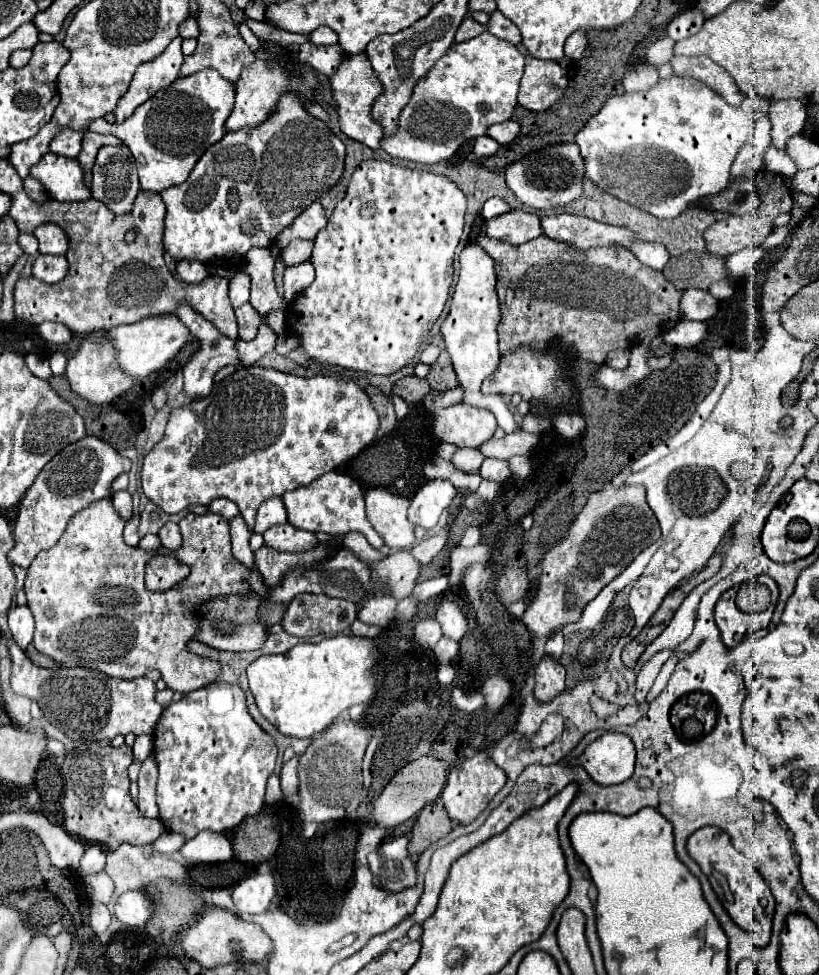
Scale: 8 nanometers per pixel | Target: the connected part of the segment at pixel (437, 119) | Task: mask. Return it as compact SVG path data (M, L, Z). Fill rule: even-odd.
M487 30L467 42L453 44L447 50L447 54L435 62L427 78L415 86L409 104L403 108L399 116L399 130L395 132L395 136L383 138L381 148L395 158L411 160L417 164L435 164L451 158L463 142L483 136L491 124L511 120L511 114L517 106L517 92L519 80L523 76L523 66L525 56L513 44L495 38Z

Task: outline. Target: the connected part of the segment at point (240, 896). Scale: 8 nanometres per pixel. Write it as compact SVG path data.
M253 874L241 880L237 886L231 888L231 896L239 912L247 914L265 912L271 904L271 898L275 896L273 874Z

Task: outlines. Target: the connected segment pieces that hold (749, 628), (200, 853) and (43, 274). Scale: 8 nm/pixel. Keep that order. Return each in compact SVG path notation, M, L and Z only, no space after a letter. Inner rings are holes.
M735 588L727 590L715 608L717 616L717 626L721 630L721 638L727 646L737 646L745 634L767 628L771 622L773 610L765 610L759 614L753 612L743 612L735 606Z
M205 830L195 838L187 840L179 854L189 864L203 864L203 862L227 862L233 858L233 846L225 834L215 834Z
M39 254L33 262L33 276L45 284L55 284L65 278L67 268L69 268L69 264L67 264L65 256Z

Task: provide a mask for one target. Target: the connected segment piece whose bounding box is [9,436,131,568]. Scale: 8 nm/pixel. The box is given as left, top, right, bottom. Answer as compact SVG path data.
M85 436L83 440L63 448L49 464L45 464L45 468L29 486L25 498L19 504L17 524L13 530L15 546L9 552L11 564L29 568L29 564L41 550L55 546L75 512L81 512L101 498L109 498L111 482L121 472L129 472L129 468L129 458L119 456L115 448L95 436Z

